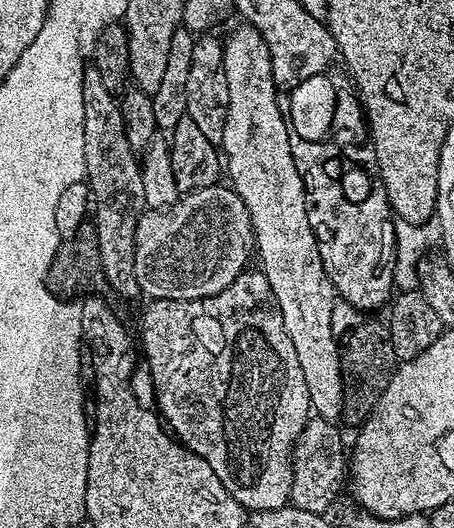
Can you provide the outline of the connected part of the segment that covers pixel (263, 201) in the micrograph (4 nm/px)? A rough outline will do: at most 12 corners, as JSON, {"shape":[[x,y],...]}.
{"shape":[[223,40],[219,146],[312,411],[344,410],[338,296],[268,46]]}

